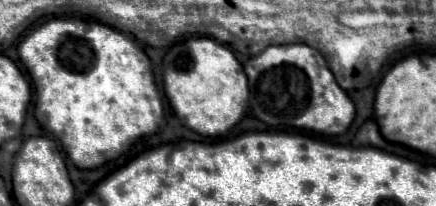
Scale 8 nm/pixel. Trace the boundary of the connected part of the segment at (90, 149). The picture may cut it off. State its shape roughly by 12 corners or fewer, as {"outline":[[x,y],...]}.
{"outline":[[51,20],[19,46],[35,118],[77,168],[156,132],[137,42]]}

